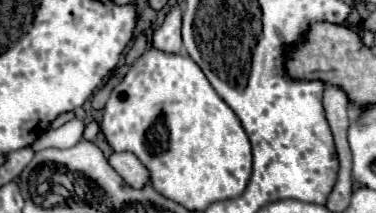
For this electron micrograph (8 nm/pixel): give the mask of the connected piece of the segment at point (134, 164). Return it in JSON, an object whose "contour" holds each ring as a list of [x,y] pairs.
{"contour":[[[121,152],[121,154],[111,154],[109,164],[117,170],[117,174],[133,188],[143,188],[151,184],[149,170],[131,154],[131,152]]]}

